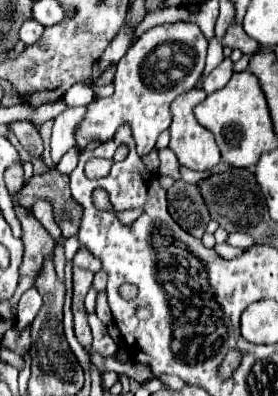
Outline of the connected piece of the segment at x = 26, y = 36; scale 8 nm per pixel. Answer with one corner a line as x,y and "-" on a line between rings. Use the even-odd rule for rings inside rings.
26,20
22,26
20,26
20,40
24,44
34,44
40,36
42,36
42,30
44,26
34,22
34,20

